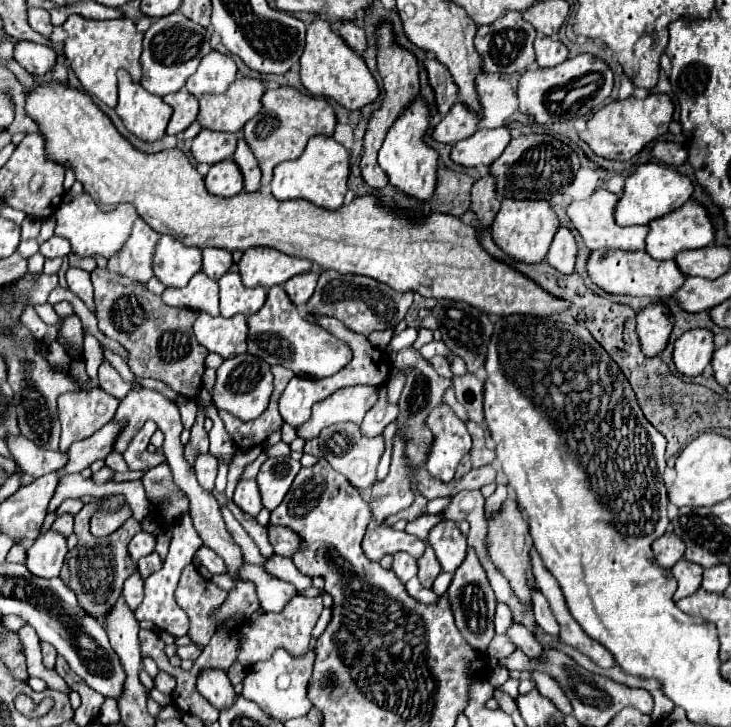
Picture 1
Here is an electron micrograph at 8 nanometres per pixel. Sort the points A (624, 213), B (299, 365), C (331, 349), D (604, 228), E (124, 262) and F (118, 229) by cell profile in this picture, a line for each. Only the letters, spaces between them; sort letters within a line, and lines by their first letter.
A
B C
D
E
F

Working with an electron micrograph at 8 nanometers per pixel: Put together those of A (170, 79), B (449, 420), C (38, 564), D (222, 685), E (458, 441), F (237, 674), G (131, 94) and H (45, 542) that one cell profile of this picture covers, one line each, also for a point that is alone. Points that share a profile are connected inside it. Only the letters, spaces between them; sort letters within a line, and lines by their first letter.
A
B E
C H
D
F
G

